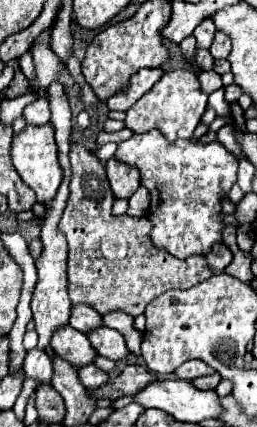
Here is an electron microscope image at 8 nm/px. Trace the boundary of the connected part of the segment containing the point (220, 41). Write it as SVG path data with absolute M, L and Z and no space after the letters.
M216 31L216 39L210 47L210 53L214 59L226 59L230 53L230 37L222 31Z

